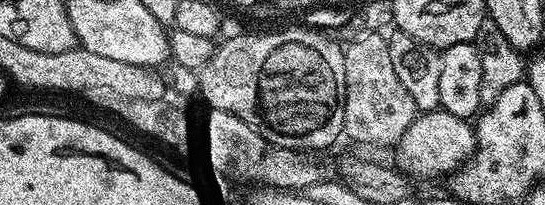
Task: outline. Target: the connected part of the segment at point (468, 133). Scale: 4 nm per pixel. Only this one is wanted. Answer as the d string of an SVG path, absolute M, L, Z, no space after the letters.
M441 108L419 113L414 123L400 136L396 143L398 150L397 169L407 175L420 178L449 176L471 161L476 149L476 130L467 119L452 116L452 112Z

